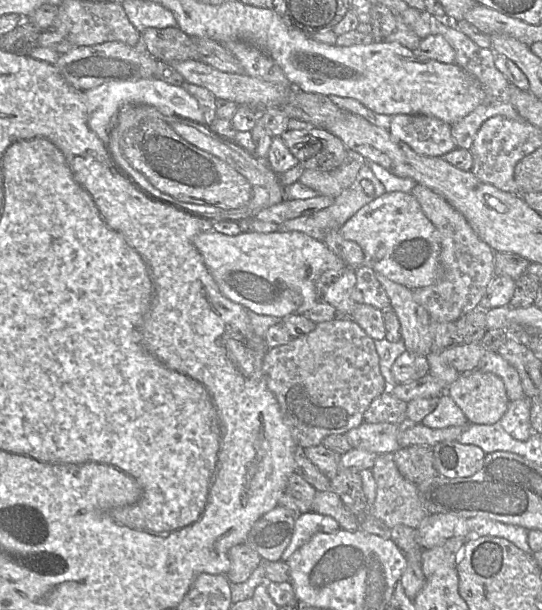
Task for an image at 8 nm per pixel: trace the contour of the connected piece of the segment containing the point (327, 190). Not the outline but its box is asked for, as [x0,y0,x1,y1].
[299,148,366,198]

